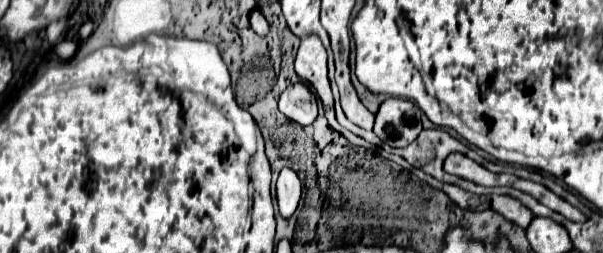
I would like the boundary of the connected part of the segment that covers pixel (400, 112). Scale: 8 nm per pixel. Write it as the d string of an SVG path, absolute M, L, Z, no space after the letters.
M385 99L375 115L375 135L391 147L407 147L421 133L421 109L407 99Z

